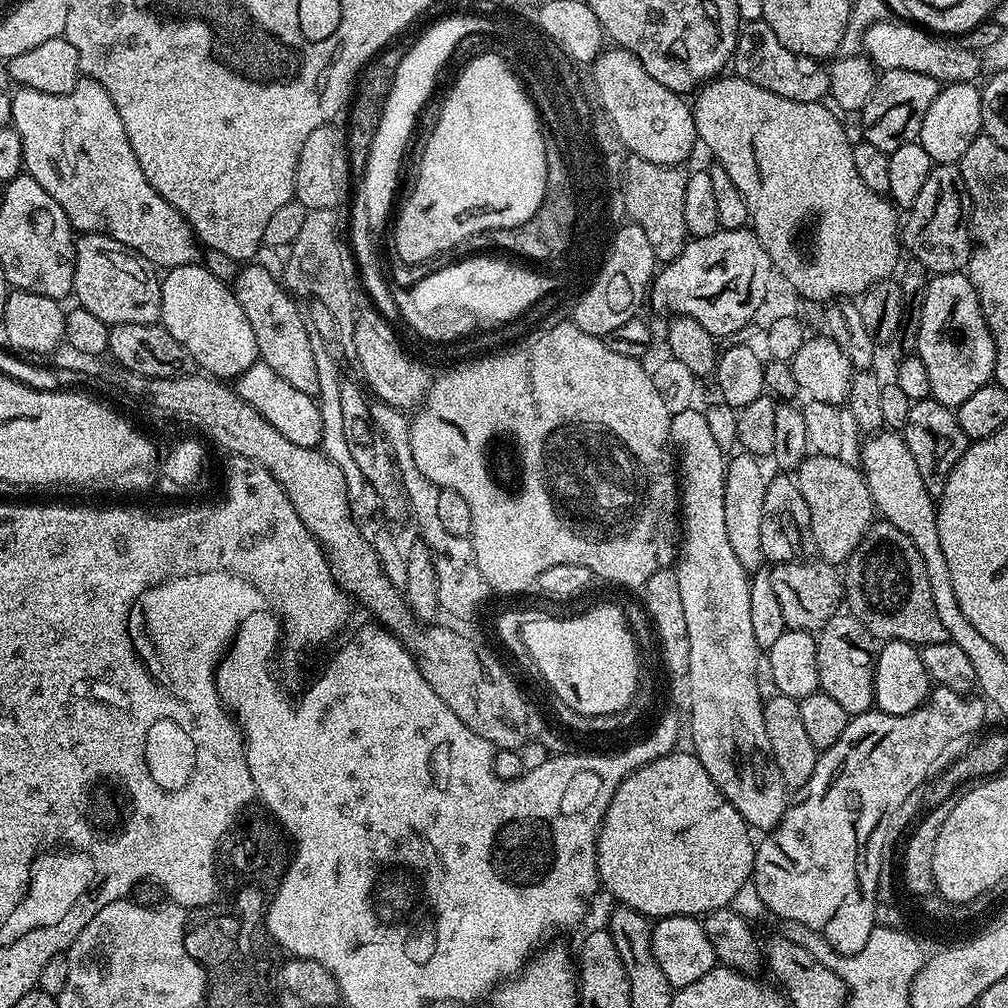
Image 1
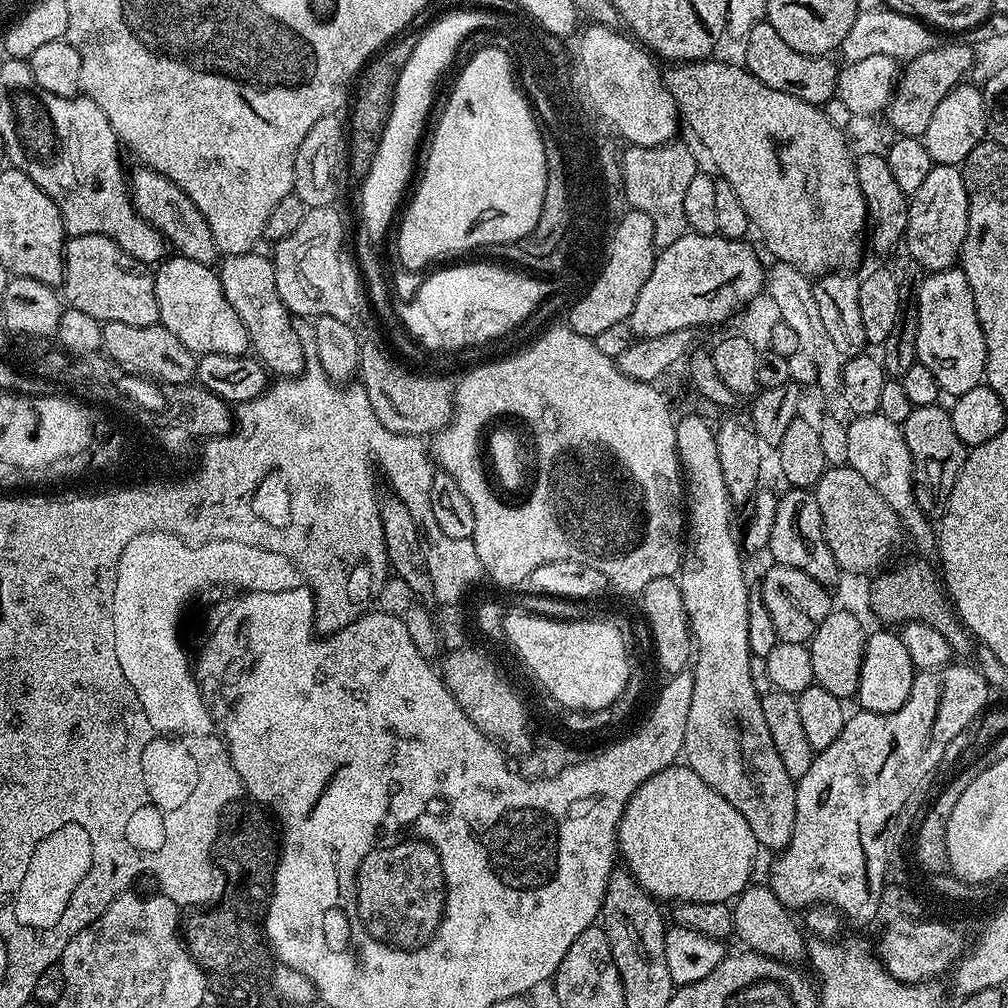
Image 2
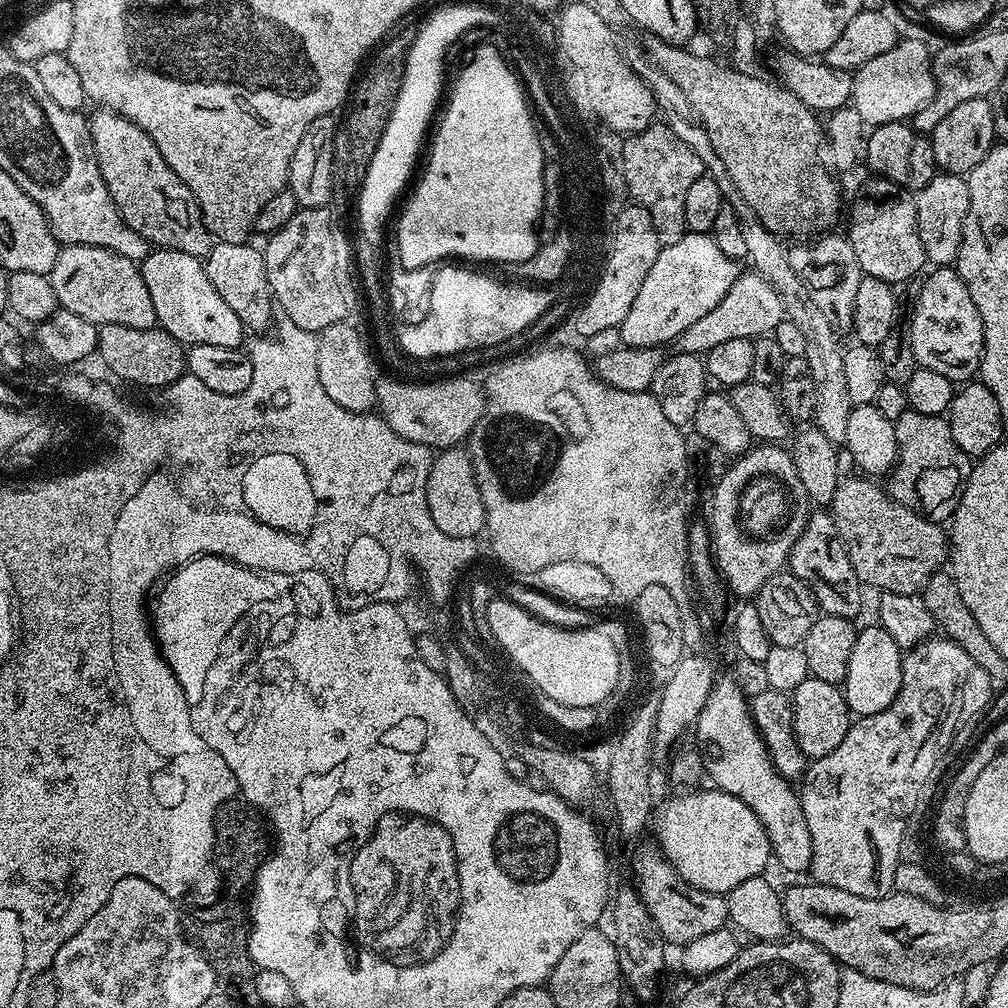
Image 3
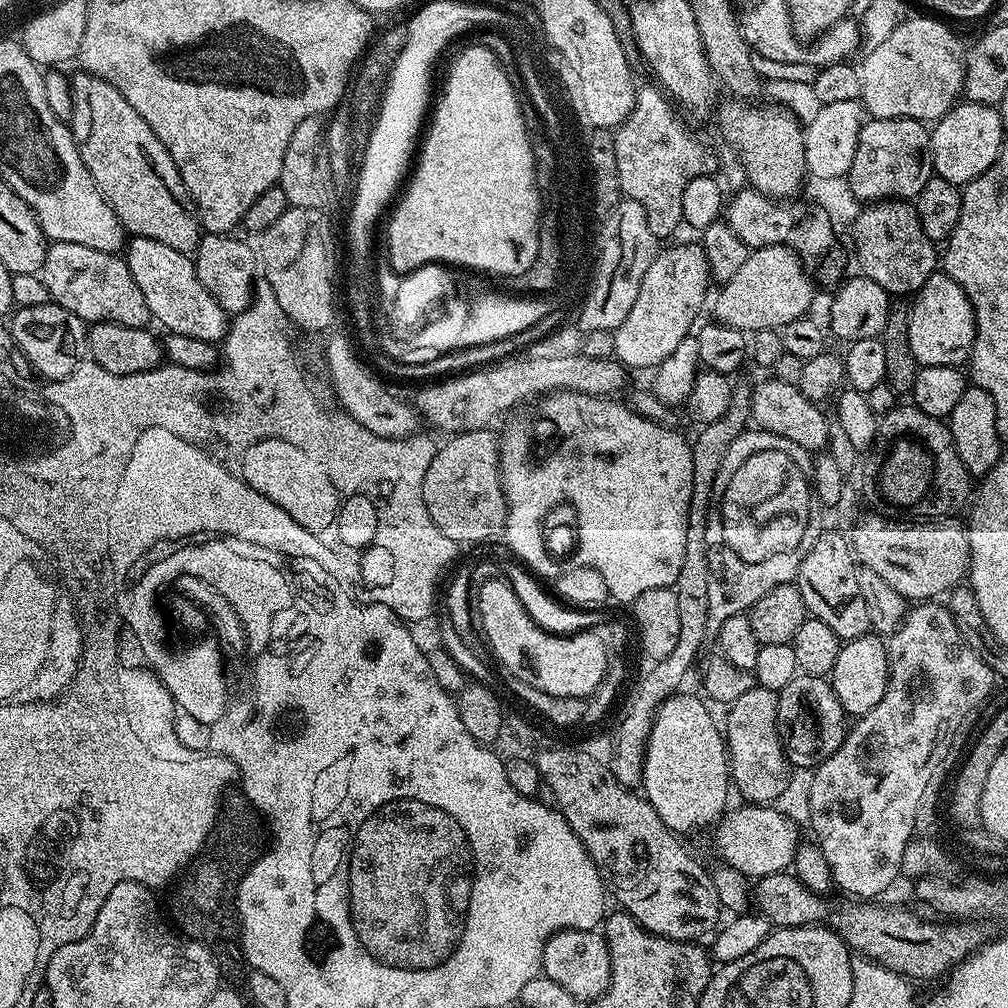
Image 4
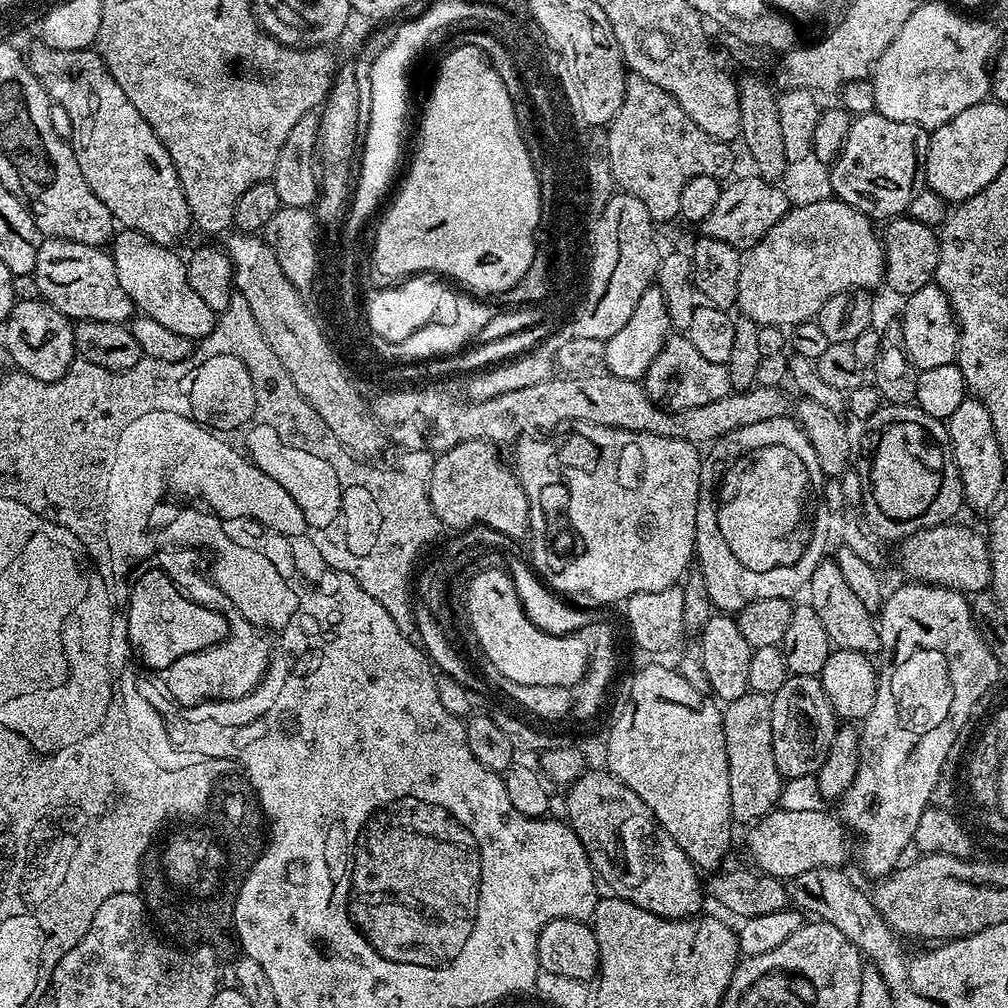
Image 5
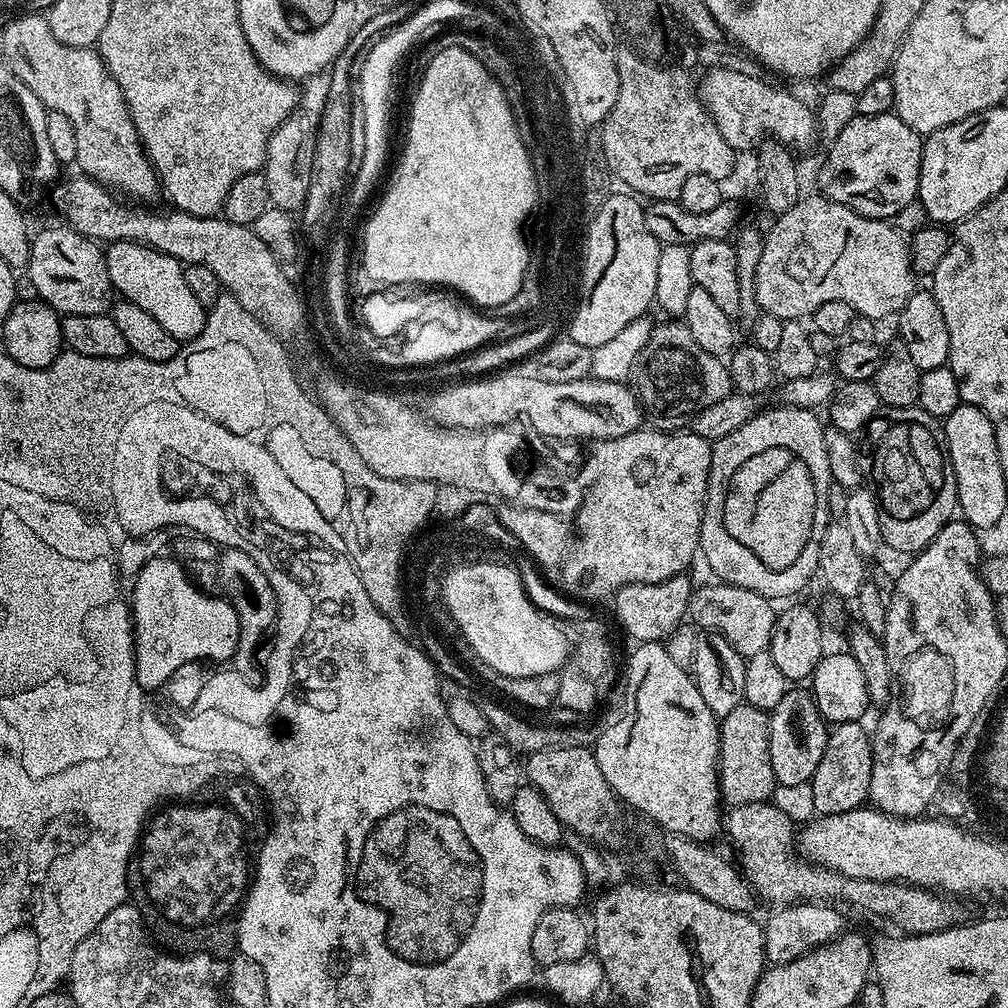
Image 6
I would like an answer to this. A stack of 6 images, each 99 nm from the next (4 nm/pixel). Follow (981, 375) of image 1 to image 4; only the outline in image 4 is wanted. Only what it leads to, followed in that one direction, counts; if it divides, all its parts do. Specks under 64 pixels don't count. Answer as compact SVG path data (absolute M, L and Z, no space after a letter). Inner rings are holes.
M933 272L915 293L908 314L908 337L917 365L955 368L969 363L976 337L974 310L970 298L966 298L966 290L962 290L947 272Z

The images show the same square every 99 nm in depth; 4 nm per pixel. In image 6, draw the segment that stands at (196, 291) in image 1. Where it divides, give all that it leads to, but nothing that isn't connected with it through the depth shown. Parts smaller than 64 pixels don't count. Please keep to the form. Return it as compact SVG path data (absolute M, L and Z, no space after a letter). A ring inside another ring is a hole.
M129 240L111 241L104 257L113 289L123 299L134 302L134 306L142 306L142 310L152 315L169 334L174 334L176 340L187 342L202 334L208 321L206 305L198 302L190 286L186 286L185 265L179 260L144 244L132 244Z

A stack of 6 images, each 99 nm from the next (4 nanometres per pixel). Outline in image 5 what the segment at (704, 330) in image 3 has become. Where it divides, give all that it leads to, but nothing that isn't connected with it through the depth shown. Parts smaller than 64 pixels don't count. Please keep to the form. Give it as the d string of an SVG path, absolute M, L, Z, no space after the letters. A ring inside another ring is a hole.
M835 198L789 207L783 218L765 236L759 237L743 257L736 295L739 315L759 326L774 328L807 324L834 294L851 288L873 290L878 287L885 279L886 265L882 236L875 227L877 225L866 214Z

